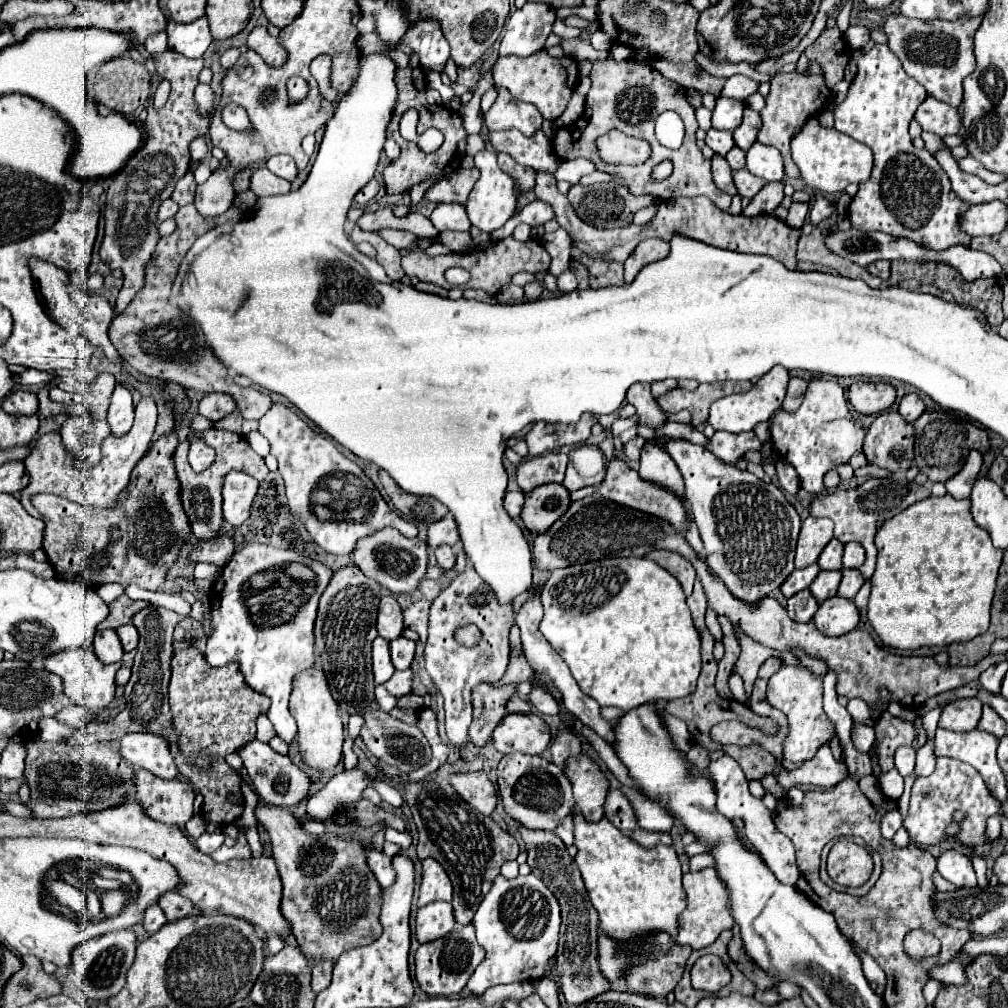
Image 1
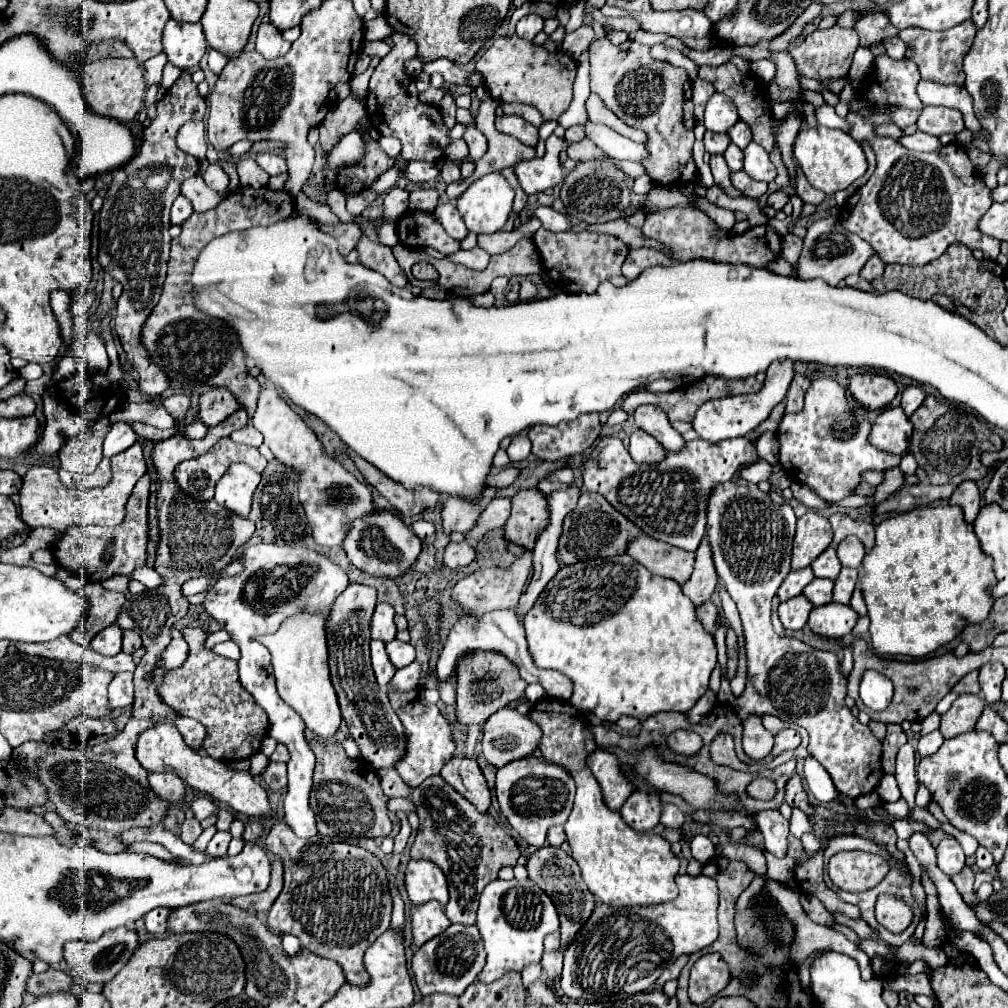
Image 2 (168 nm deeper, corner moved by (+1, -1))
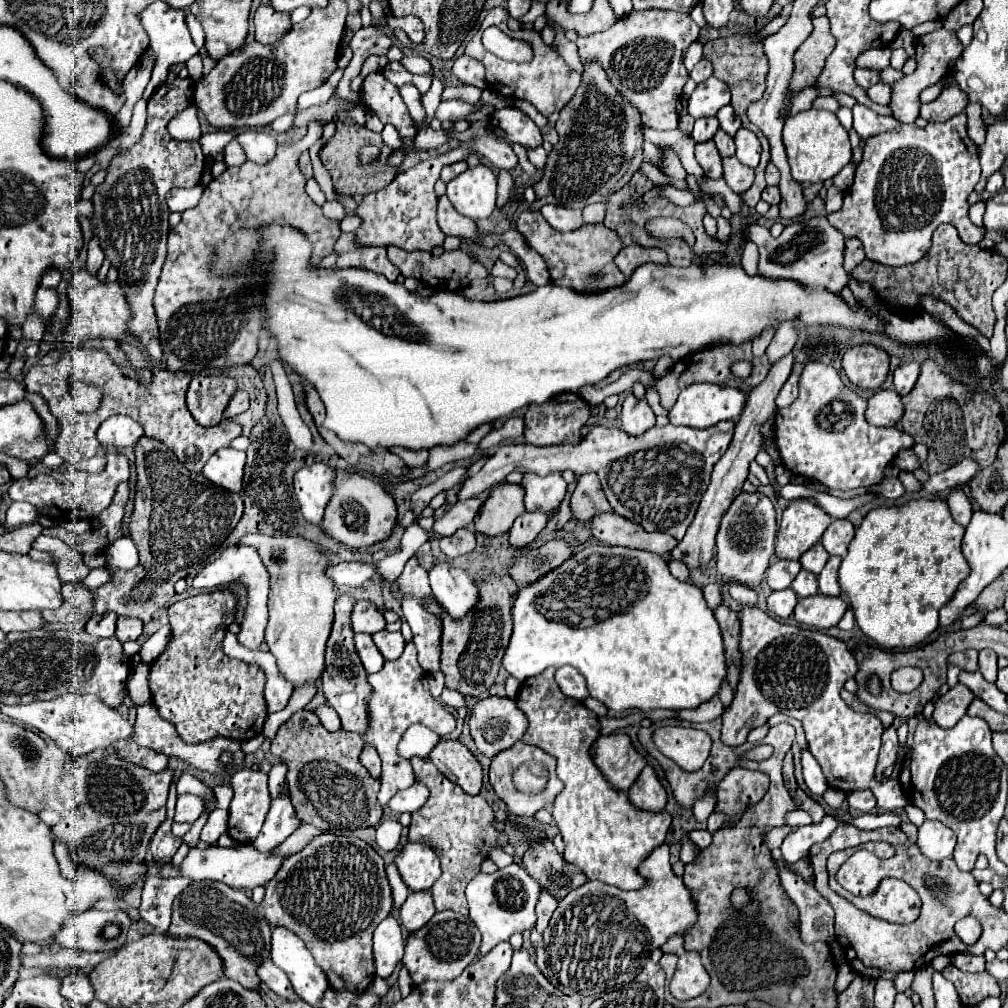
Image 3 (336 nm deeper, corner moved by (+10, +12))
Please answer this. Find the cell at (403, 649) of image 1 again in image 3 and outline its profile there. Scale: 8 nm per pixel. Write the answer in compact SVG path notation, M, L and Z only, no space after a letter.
M386 629L380 631L380 633L374 633L372 639L374 639L378 651L382 653L382 657L384 657L386 661L396 661L396 659L402 655L404 645L406 645L402 633L390 633L390 631L386 631Z

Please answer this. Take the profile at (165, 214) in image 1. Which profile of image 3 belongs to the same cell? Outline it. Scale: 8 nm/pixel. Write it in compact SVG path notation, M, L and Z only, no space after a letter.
M200 185L192 187L192 189L172 189L166 195L166 203L168 203L170 211L182 213L186 209L196 207L196 203L200 201L200 195L202 195L202 187Z

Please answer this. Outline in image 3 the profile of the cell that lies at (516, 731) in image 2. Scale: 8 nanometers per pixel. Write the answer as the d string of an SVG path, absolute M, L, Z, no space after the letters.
M486 697L480 699L470 713L470 733L476 747L486 757L512 747L528 729L526 715L518 709L514 699Z

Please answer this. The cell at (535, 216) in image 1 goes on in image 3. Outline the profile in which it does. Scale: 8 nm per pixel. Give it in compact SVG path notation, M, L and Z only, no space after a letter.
M544 205L540 211L542 211L544 219L556 231L576 231L584 223L580 209L566 209L566 207L558 207L558 205Z

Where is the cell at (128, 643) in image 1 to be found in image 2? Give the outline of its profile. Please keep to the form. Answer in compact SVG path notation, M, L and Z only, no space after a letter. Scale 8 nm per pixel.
M123 630L123 650L125 650L127 654L131 654L131 652L135 652L137 648L141 648L141 638L139 638L139 634L133 632L133 630Z

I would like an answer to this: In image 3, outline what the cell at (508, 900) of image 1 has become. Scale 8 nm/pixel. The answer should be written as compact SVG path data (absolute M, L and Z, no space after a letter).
M516 863L498 869L492 875L478 873L466 887L466 897L470 905L470 919L476 923L476 927L482 933L482 947L480 953L486 955L492 947L496 947L500 941L508 941L510 935L522 933L534 927L536 923L536 901L538 901L540 885Z

